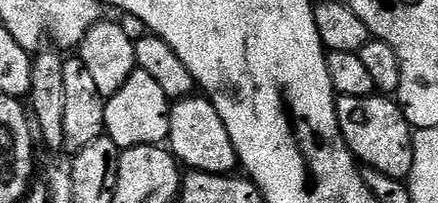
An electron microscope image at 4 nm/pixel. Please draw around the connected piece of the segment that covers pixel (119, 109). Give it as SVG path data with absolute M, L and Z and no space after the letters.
M137 68L130 76L130 80L122 84L118 93L105 101L104 111L106 136L114 140L114 144L118 144L121 151L135 146L158 146L168 141L172 107L166 92L162 92L158 80L154 80L150 72Z

